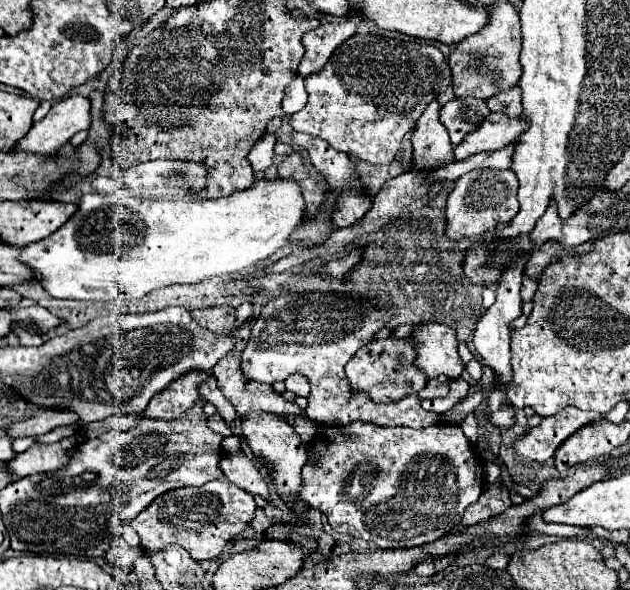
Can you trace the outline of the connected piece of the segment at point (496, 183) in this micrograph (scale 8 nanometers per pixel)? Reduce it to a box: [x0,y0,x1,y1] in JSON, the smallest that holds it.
[447,168,519,240]

